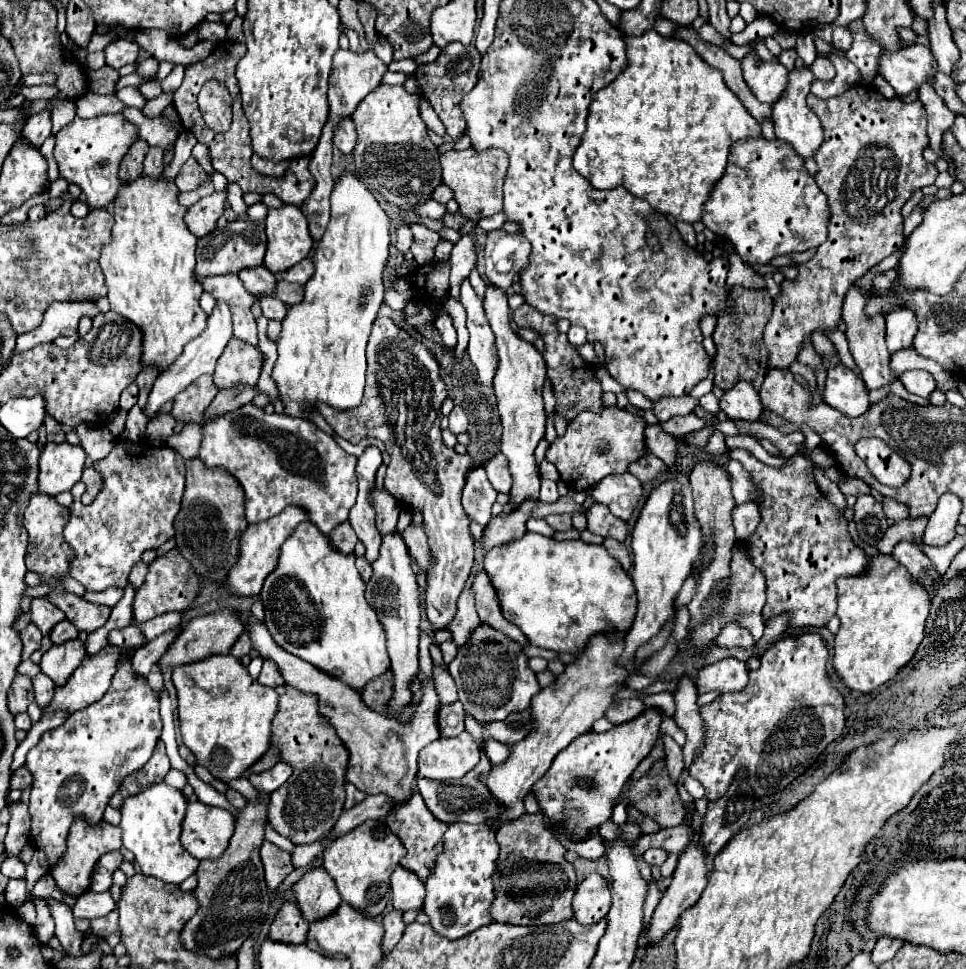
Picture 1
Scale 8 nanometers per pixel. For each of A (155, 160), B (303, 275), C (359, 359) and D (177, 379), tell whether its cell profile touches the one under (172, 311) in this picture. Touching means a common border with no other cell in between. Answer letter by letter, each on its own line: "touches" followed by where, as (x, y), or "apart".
A: touches (151, 176)
B: apart
C: apart
D: touches (185, 345)

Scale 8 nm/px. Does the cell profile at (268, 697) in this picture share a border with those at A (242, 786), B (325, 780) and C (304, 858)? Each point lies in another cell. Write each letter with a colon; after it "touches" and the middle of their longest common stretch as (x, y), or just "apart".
A: touches (234, 778)
B: touches (271, 721)
C: apart

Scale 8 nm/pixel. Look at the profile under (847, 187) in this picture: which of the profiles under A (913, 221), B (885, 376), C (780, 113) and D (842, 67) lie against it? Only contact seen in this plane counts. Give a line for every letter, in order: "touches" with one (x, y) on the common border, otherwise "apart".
A: touches (903, 228)
B: touches (843, 301)
C: touches (819, 122)
D: touches (834, 96)

